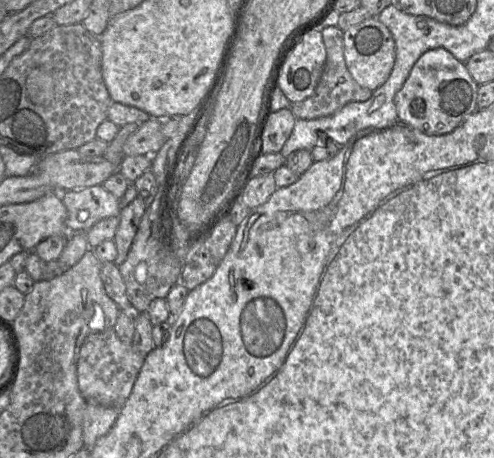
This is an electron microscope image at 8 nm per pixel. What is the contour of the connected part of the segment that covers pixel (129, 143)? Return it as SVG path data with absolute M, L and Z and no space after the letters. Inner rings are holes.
M150 118L131 134L123 145L124 156L154 155L165 142L161 123Z

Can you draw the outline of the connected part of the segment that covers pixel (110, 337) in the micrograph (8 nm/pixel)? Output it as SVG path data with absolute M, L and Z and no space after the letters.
M114 328L87 336L77 362L78 387L87 403L121 409L129 398L146 356L124 343Z

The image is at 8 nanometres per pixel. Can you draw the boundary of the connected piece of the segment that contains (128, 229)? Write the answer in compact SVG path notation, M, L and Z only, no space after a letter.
M137 197L121 208L119 225L113 238L117 247L117 257L113 263L120 266L125 260L145 213L145 199Z

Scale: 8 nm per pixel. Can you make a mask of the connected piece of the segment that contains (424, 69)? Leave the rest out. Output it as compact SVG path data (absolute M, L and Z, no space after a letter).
M428 50L414 64L404 85L394 97L398 121L427 135L448 134L478 109L478 87L465 63L457 60L448 50Z

